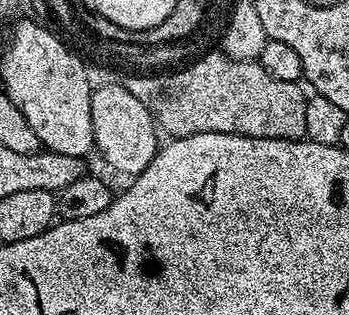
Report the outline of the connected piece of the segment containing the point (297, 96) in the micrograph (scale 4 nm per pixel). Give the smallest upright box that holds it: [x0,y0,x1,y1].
[123,56,306,139]

